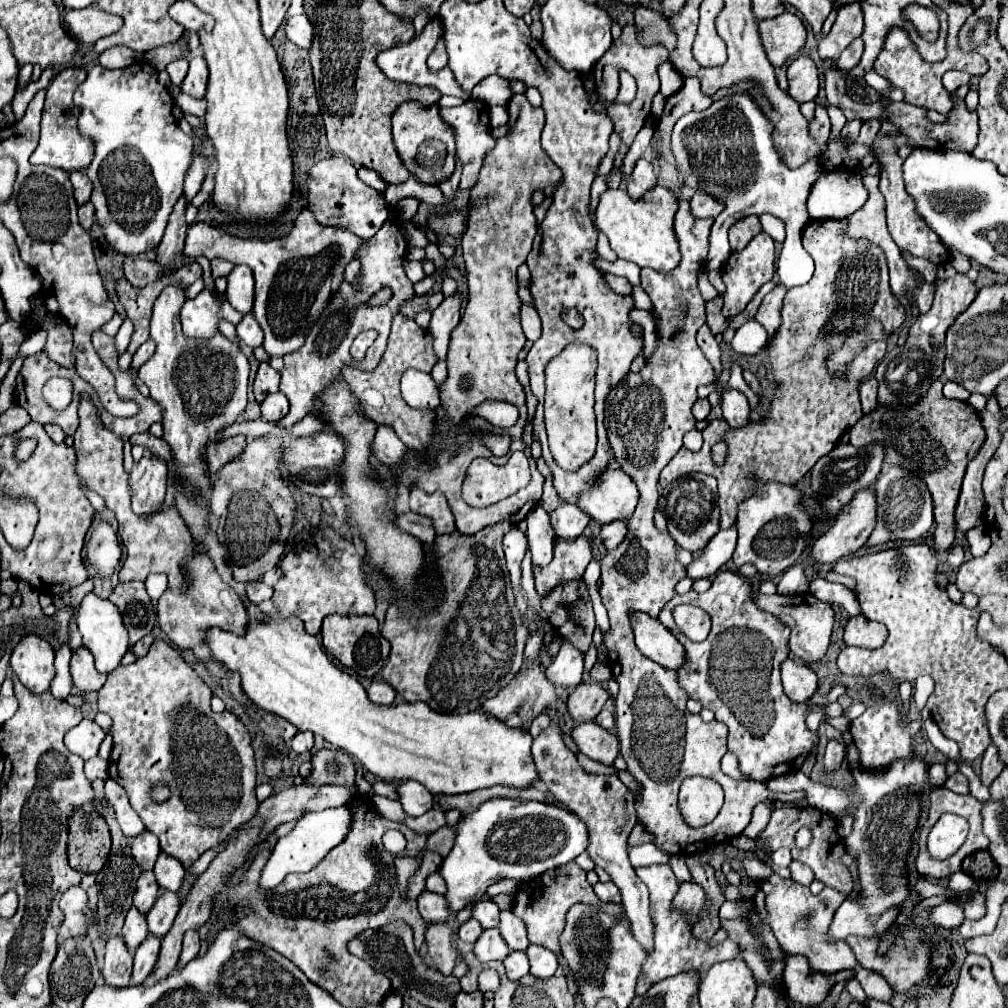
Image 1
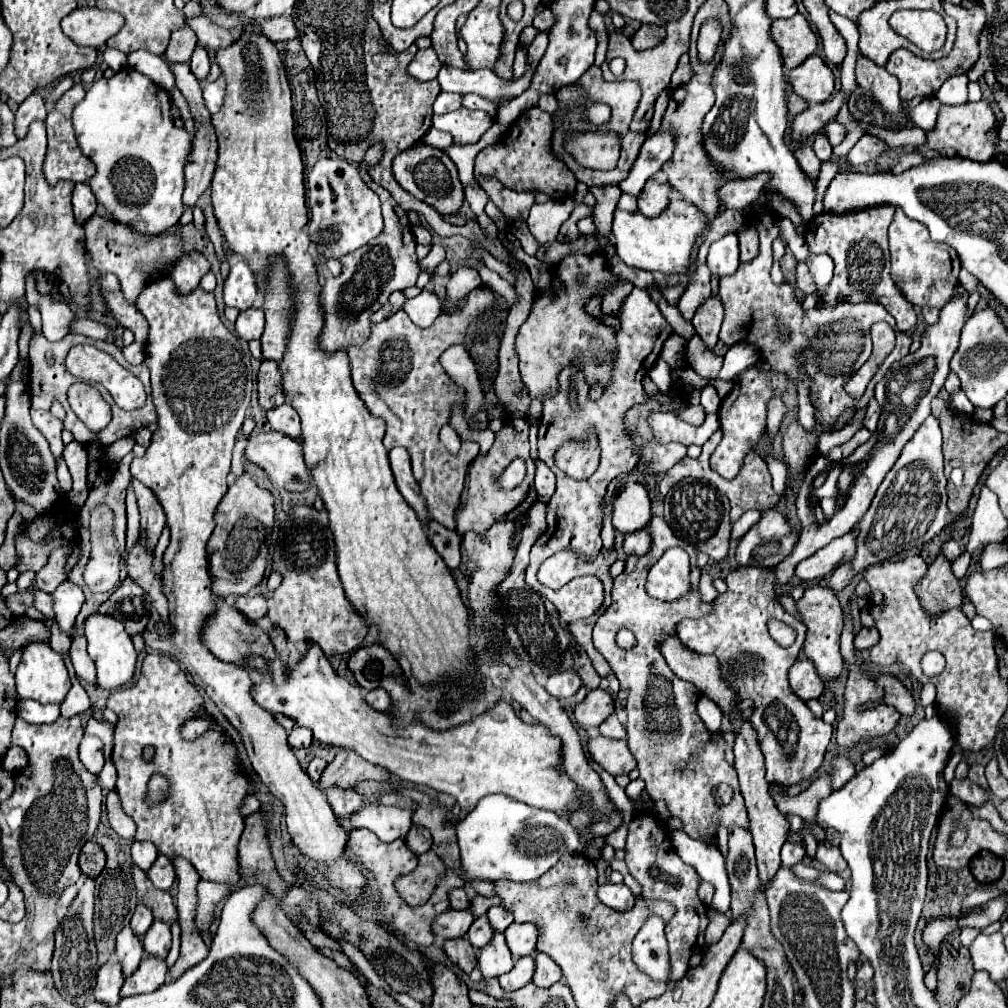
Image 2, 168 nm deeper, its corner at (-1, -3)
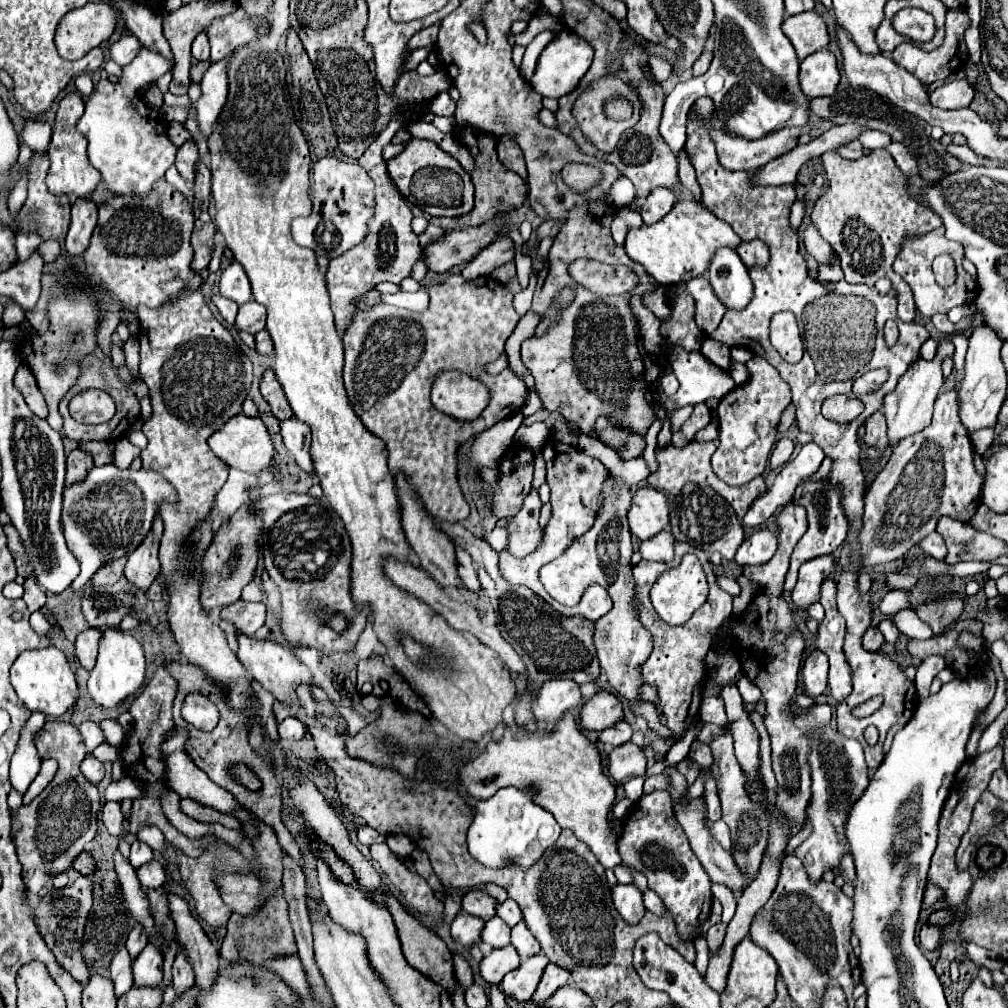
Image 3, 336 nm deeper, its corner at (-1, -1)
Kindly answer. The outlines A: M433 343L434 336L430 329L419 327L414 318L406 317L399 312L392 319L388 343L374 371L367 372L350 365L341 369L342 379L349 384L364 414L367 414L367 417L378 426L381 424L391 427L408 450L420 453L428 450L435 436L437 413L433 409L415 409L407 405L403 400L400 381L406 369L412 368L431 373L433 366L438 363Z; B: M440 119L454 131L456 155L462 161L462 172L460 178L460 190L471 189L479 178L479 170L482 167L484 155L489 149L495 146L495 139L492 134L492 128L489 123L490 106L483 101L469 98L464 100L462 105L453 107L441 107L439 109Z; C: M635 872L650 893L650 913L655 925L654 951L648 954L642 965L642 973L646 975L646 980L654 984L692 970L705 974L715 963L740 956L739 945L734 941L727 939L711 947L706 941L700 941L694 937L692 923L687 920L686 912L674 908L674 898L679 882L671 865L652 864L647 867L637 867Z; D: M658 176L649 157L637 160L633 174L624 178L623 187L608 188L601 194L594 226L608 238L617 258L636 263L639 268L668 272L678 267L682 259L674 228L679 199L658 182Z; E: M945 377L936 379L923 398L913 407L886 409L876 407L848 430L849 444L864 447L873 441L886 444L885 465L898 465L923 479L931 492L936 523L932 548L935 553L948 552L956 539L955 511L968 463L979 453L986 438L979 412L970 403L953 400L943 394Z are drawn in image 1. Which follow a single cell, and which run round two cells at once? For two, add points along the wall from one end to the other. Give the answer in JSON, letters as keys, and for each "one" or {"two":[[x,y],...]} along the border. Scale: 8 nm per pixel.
{"A":"one","B":"one","C":"one","D":{"two":[[658,184],[652,186],[639,198],[630,196],[623,187]]},"E":"one"}

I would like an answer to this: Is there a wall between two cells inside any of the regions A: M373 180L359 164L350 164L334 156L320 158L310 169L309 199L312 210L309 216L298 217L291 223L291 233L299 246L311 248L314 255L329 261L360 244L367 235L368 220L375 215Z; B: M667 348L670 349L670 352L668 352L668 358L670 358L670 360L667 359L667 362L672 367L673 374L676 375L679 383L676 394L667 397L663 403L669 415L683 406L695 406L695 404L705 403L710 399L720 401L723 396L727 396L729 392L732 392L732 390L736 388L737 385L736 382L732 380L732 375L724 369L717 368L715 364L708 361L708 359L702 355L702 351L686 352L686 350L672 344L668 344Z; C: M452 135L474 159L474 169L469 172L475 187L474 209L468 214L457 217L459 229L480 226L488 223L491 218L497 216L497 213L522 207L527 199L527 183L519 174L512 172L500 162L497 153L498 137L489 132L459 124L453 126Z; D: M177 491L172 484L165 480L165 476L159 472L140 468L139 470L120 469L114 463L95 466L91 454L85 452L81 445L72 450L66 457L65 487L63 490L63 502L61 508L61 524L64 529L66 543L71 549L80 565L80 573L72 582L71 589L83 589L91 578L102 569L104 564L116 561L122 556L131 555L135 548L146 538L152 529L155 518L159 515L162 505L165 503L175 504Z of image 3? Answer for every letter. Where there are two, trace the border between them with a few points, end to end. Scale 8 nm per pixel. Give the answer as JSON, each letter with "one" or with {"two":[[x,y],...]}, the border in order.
{"A":"one","B":"one","C":"one","D":{"two":[[94,466],[81,479],[65,485]]}}

